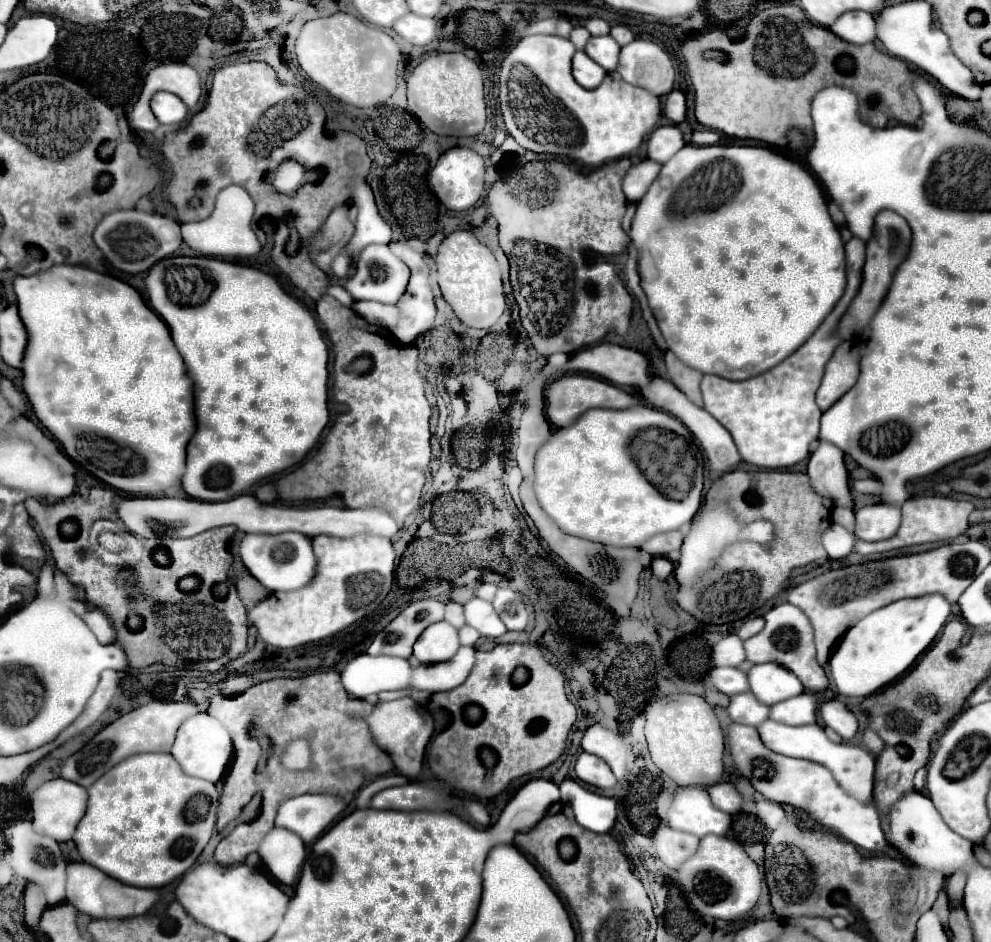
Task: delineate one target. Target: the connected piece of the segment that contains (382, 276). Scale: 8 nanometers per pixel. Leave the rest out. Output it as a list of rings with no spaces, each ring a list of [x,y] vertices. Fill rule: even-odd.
[[[372,244],[366,246],[360,252],[360,258],[356,262],[356,270],[350,278],[346,278],[344,288],[354,296],[354,300],[376,300],[382,304],[396,304],[398,298],[404,294],[406,284],[410,278],[410,270],[408,266],[398,260],[388,246],[380,246],[380,244]]]

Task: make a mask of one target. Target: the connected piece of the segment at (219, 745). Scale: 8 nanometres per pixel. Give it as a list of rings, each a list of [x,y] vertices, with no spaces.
[[[202,712],[182,722],[182,726],[178,728],[176,742],[172,746],[172,756],[178,760],[178,764],[186,774],[204,778],[208,782],[218,782],[228,768],[228,762],[232,756],[232,740],[224,726],[220,726],[214,718]]]

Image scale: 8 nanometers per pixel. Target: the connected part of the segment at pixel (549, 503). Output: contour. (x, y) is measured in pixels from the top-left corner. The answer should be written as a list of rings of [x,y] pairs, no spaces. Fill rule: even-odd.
[[[642,404],[626,410],[592,408],[586,410],[586,414],[582,414],[574,424],[558,428],[552,438],[536,452],[534,492],[542,510],[560,526],[562,532],[612,546],[640,546],[654,534],[678,530],[684,522],[690,522],[700,508],[704,470],[698,466],[698,474],[692,480],[692,446],[684,444],[678,436],[672,440],[672,436],[662,428],[672,430],[674,434],[690,434],[690,430],[678,418],[664,410]]]

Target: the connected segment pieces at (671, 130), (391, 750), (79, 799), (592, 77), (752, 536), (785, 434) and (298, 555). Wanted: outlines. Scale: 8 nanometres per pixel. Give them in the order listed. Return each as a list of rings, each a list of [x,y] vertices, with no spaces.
[[[658,126],[648,138],[648,158],[656,162],[668,162],[684,146],[678,126]]]
[[[398,698],[392,702],[378,702],[368,716],[368,726],[376,744],[392,758],[396,770],[402,776],[416,780],[422,770],[426,744],[434,732],[432,716],[428,712],[422,712],[422,708],[412,698]]]
[[[54,778],[44,782],[32,794],[32,824],[34,830],[42,836],[50,836],[56,842],[66,842],[72,838],[82,814],[86,812],[86,788],[66,782],[64,778]]]
[[[578,50],[572,58],[572,74],[580,86],[596,88],[604,80],[606,70],[598,66],[592,58],[588,58],[582,50]]]
[[[750,524],[750,526],[738,526],[738,530],[742,530],[746,540],[754,540],[758,544],[764,544],[772,538],[772,524]]]
[[[848,280],[844,296],[838,300],[836,308],[822,322],[822,326],[786,360],[782,360],[772,370],[758,374],[754,378],[734,382],[720,376],[706,374],[702,378],[704,410],[708,410],[734,438],[742,460],[758,468],[786,468],[802,462],[810,452],[810,442],[818,438],[820,428],[820,408],[814,402],[814,394],[824,376],[824,366],[842,338],[838,336],[838,322],[852,298],[858,294],[862,280]]]
[[[282,532],[276,536],[268,534],[246,534],[240,544],[240,556],[250,574],[266,586],[270,592],[290,592],[306,586],[314,578],[316,558],[312,552],[312,540],[298,532]]]

